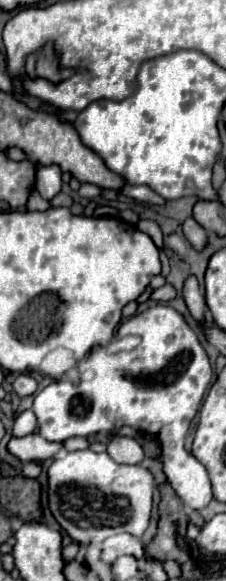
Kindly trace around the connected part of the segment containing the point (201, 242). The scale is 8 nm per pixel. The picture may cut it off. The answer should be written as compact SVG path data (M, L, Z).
M188 217L184 221L184 235L186 239L196 247L196 249L202 249L206 245L206 231L202 225L198 225L192 217Z

